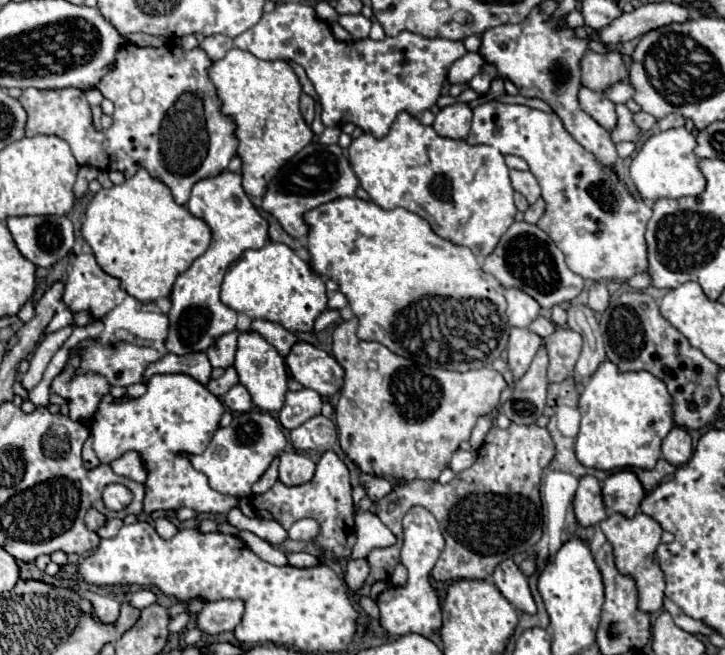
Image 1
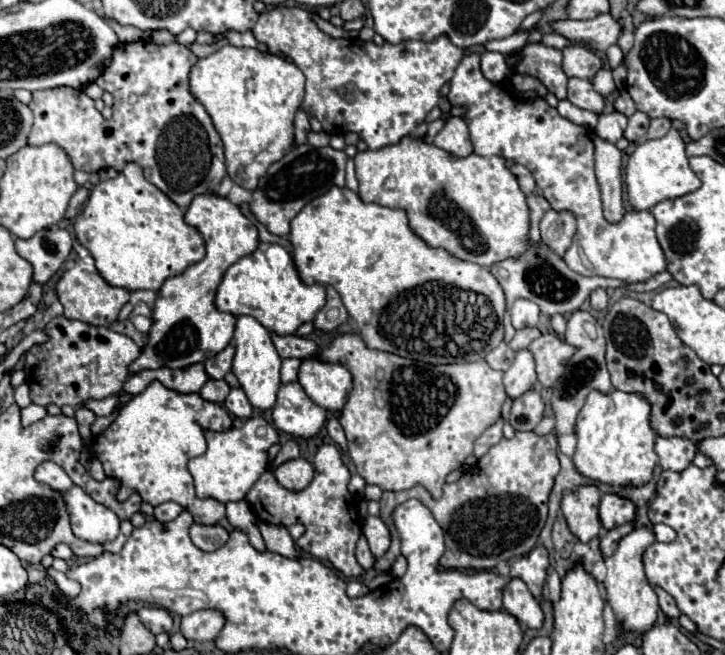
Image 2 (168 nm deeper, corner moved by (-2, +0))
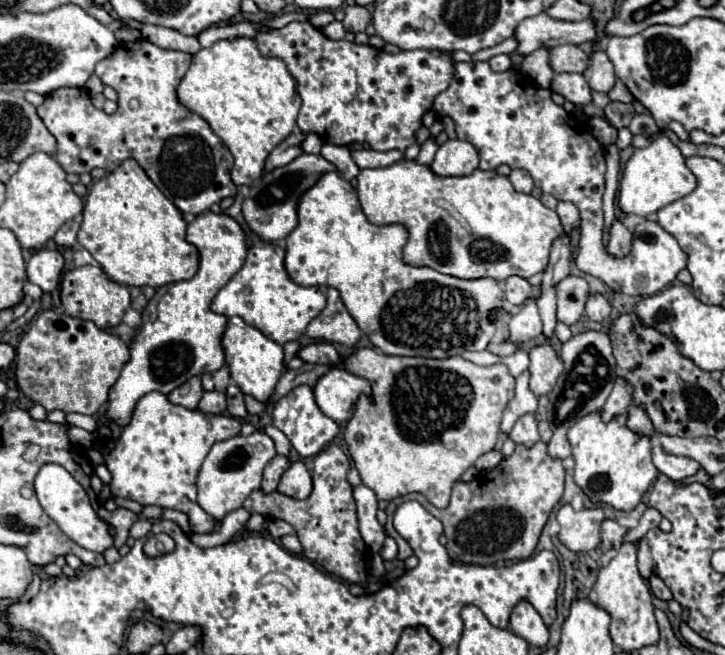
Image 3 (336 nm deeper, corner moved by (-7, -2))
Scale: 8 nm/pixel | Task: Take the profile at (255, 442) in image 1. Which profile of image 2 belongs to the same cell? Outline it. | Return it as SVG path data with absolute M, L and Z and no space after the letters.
M250 418L242 428L230 428L226 432L204 432L208 450L188 462L188 470L194 478L198 498L214 498L222 504L230 500L244 500L246 492L268 468L268 448L278 442L276 428L264 418Z

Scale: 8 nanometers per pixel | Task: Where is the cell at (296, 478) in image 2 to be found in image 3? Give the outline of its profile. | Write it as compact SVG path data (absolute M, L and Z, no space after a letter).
M293 462L291 468L281 476L277 492L291 496L291 498L307 498L313 490L311 472L303 462Z

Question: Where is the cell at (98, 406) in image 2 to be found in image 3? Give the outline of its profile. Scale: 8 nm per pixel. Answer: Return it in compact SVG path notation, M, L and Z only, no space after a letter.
M195 376L195 378L187 380L183 386L177 386L177 388L169 394L169 400L171 400L173 404L185 406L185 408L189 408L189 410L195 410L201 396L203 396L201 378Z

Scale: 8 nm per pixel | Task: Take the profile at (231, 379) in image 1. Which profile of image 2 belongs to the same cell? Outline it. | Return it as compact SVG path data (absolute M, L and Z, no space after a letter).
M208 380L202 390L200 390L200 396L208 402L214 402L214 404L222 404L226 400L230 392L230 386L226 384L226 380Z

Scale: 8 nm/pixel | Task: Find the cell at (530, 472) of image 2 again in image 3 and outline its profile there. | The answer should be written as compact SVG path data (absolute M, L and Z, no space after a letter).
M537 442L535 446L517 446L515 452L501 460L493 470L479 474L473 482L455 482L451 502L447 508L435 508L423 494L405 494L389 502L385 532L399 544L399 560L409 558L413 552L409 544L395 532L391 518L401 502L417 500L427 512L431 512L445 526L447 550L451 560L461 564L493 566L505 560L523 560L535 552L541 530L563 496L565 468L559 458L547 454L547 444Z

